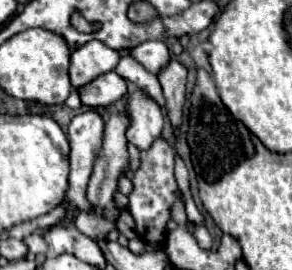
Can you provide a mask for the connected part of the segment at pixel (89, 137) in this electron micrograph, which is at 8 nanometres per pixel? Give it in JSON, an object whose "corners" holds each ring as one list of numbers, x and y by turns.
{"corners":[[87,110,75,116,69,124,69,144,71,144,71,172,69,172,69,204,79,210,91,210,91,204,85,196,87,182,93,172,93,160,97,148,101,148,103,118,95,110]]}

